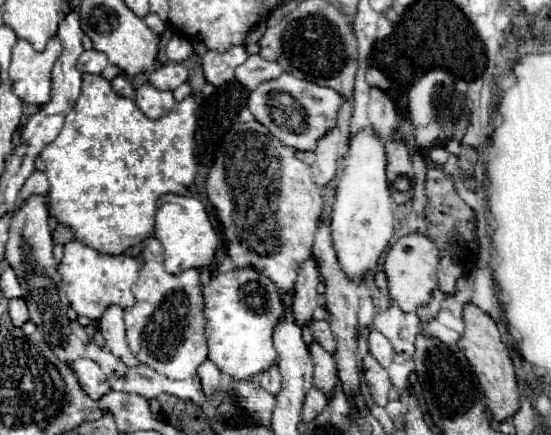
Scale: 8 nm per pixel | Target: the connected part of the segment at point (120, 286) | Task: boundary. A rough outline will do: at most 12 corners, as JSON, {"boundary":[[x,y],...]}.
{"boundary":[[69,241],[59,273],[77,315],[131,307],[137,257]]}

